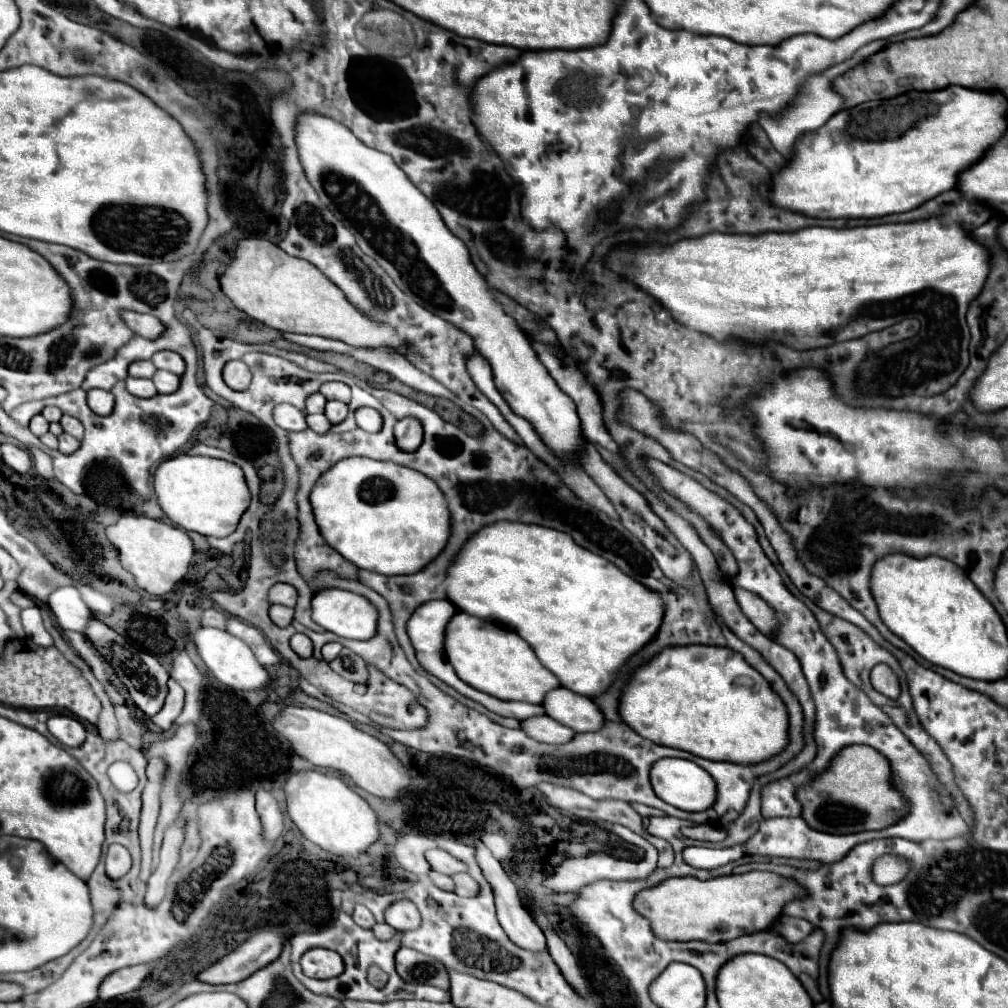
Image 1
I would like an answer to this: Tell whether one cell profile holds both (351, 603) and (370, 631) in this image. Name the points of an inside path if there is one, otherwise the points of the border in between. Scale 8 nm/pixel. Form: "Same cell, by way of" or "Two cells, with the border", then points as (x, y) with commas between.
Same cell, by way of (363, 613)

